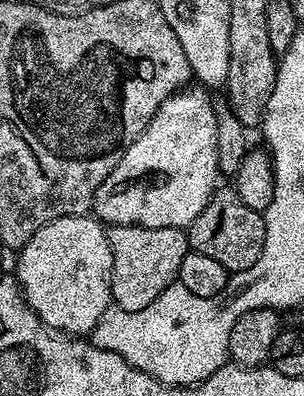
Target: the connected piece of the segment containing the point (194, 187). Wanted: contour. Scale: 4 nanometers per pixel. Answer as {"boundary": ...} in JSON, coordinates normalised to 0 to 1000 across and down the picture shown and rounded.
{"boundary":[[[632,217],[572,232],[507,288],[461,346],[401,389],[401,409],[362,429],[349,460],[322,470],[299,533],[345,568],[464,566],[484,576],[602,576],[664,540],[678,510],[717,472],[717,338],[711,336],[711,268],[701,245],[668,220]]]}

